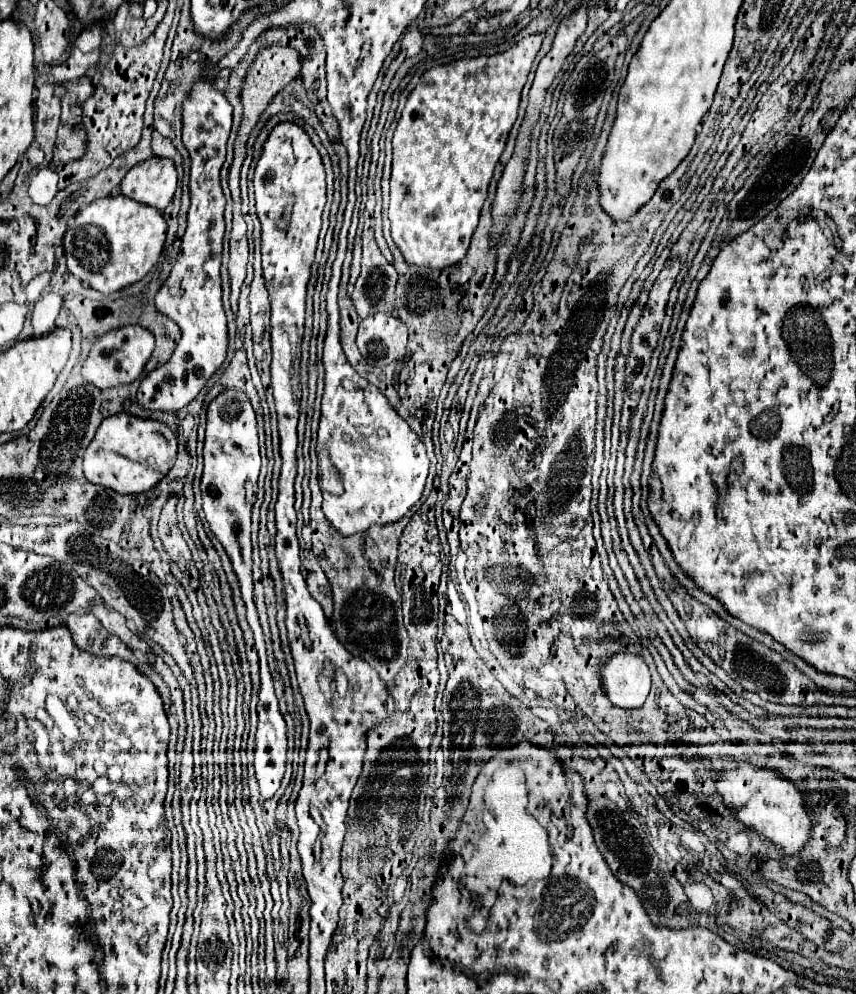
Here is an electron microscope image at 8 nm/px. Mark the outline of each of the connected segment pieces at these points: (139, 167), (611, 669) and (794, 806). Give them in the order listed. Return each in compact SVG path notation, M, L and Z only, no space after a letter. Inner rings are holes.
M149 157L143 163L137 163L121 181L121 193L157 207L161 211L165 211L165 207L169 205L169 201L175 195L175 187L177 187L177 171L171 159L163 159L163 157Z
M617 651L611 657L607 657L605 663L599 663L599 673L601 673L601 687L615 707L637 709L645 703L649 687L651 687L651 675L641 657L631 655L627 651Z
M743 761L741 767L733 771L723 771L715 781L717 791L723 795L725 803L737 811L737 817L743 819L751 829L761 831L759 835L773 841L778 849L785 851L787 857L797 857L803 851L809 835L811 835L811 819L803 807L803 795L795 787L793 781L779 777L779 773L769 769L755 769L751 763ZM795 845L799 849L785 849Z

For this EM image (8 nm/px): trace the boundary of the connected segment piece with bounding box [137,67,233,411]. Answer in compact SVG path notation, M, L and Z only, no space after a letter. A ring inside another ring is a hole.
M203 67L197 83L191 85L183 101L183 145L191 157L189 195L191 207L187 213L187 231L183 235L181 253L173 263L171 275L159 289L159 309L181 327L179 351L169 363L151 371L139 387L137 399L145 409L177 411L197 397L205 381L223 365L227 355L227 319L221 301L221 241L225 233L225 195L219 185L219 169L225 161L225 145L231 133L231 103L213 86L215 71ZM221 321L221 325L209 325Z

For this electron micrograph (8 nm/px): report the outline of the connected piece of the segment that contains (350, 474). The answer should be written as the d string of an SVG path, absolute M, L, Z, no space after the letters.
M327 305L329 327L323 347L325 391L317 439L325 439L333 465L343 475L343 493L323 493L323 511L329 523L349 537L371 525L401 519L419 499L429 473L425 443L413 427L391 407L387 397L349 365L339 343L339 305Z

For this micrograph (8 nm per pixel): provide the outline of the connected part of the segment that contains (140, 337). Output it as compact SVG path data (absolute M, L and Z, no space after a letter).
M129 325L129 327L119 327L113 331L107 331L91 347L91 351L83 363L83 369L81 369L83 379L87 383L97 385L99 389L109 389L109 387L119 387L125 383L133 383L141 375L145 363L149 361L153 347L155 347L153 333L139 327L139 325Z

